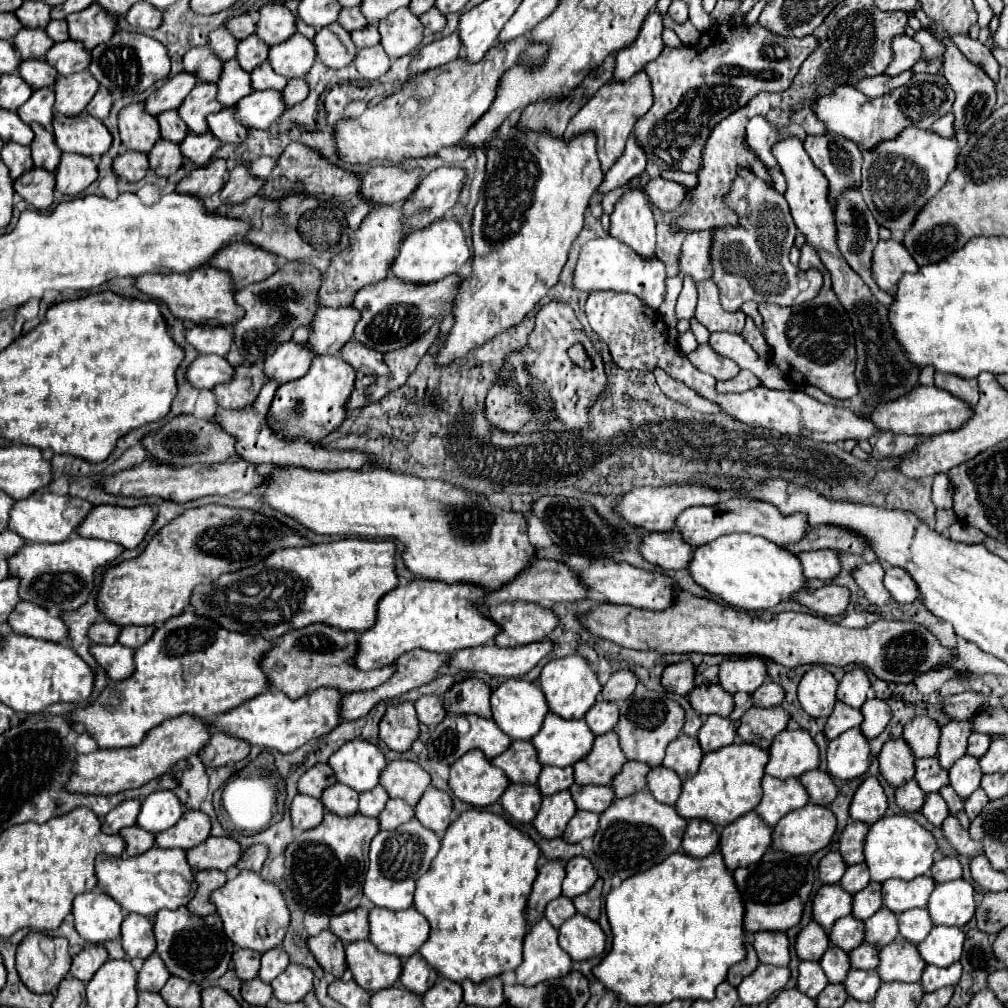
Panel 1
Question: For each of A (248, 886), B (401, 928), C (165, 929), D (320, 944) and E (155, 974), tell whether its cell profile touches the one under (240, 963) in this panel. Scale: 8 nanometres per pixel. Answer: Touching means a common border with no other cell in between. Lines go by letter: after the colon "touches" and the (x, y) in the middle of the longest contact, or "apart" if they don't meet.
A: touches (249, 949)
B: apart
C: touches (231, 957)
D: apart
E: apart

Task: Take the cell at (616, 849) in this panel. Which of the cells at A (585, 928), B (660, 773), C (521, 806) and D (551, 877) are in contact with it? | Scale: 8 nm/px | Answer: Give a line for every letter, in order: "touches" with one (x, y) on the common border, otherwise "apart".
A: apart
B: touches (657, 799)
C: apart
D: apart

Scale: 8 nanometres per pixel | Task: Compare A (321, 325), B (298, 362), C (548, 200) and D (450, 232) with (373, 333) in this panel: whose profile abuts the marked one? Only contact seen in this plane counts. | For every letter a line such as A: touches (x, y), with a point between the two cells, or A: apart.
A: touches (357, 320)
B: apart
C: touches (453, 299)
D: touches (419, 284)

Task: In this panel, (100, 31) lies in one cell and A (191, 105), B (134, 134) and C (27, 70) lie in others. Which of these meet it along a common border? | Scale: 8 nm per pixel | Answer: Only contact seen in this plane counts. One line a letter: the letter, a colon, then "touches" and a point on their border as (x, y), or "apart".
A: apart
B: apart
C: apart

